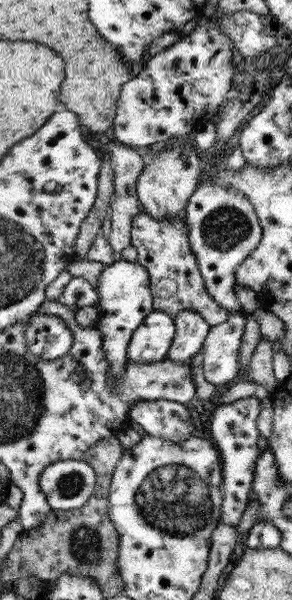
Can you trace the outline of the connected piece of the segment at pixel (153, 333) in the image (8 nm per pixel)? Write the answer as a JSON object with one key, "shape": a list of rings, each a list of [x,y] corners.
{"shape":[[[153,310],[133,333],[128,348],[129,362],[150,364],[166,359],[175,336],[175,319],[161,310]]]}

